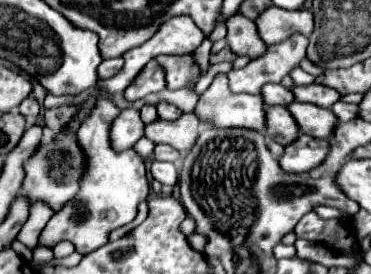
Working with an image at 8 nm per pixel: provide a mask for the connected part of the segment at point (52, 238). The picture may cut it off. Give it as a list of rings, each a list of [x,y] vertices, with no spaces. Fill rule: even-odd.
[[[98,96],[90,116],[80,124],[78,140],[88,156],[88,172],[84,174],[84,182],[80,182],[82,184],[80,196],[76,196],[72,204],[66,204],[60,212],[56,212],[48,220],[46,228],[40,234],[40,244],[52,248],[60,240],[70,240],[76,246],[76,250],[82,256],[86,256],[108,242],[108,232],[134,220],[138,204],[146,200],[150,192],[150,184],[146,178],[144,162],[134,150],[116,154],[110,148],[108,128],[118,114],[120,108],[110,98]]]

